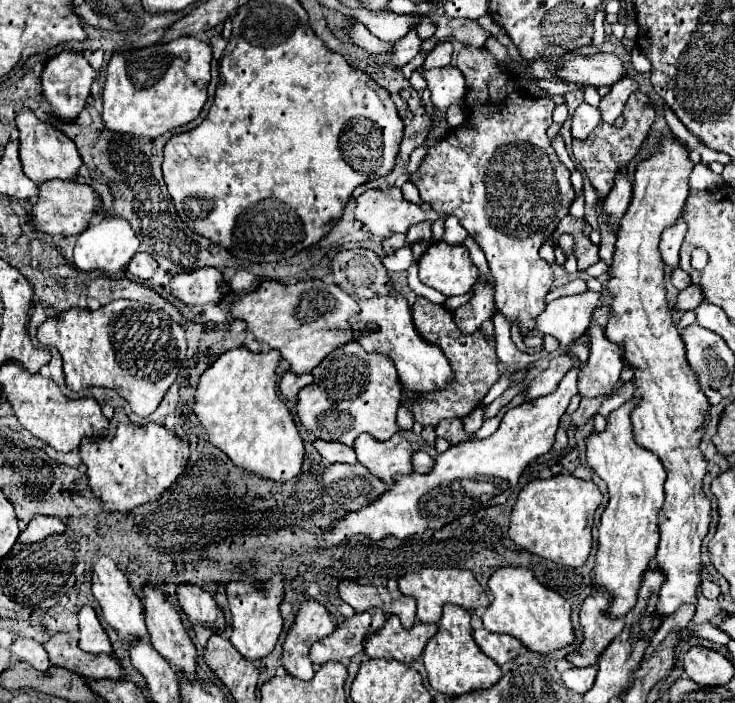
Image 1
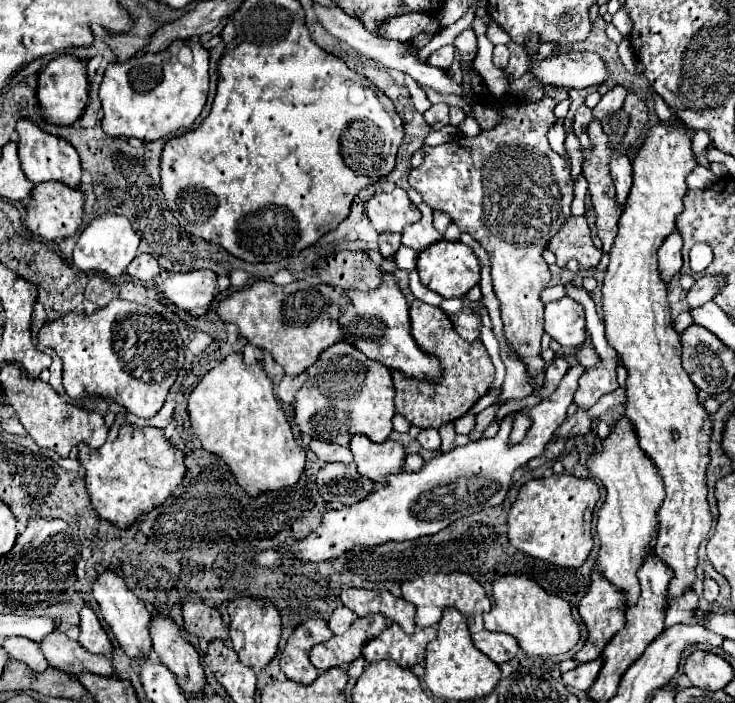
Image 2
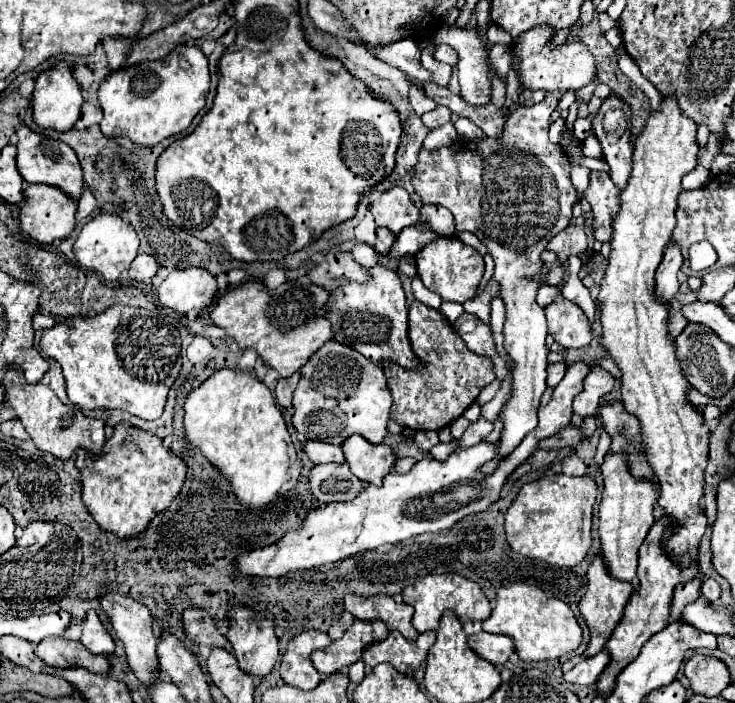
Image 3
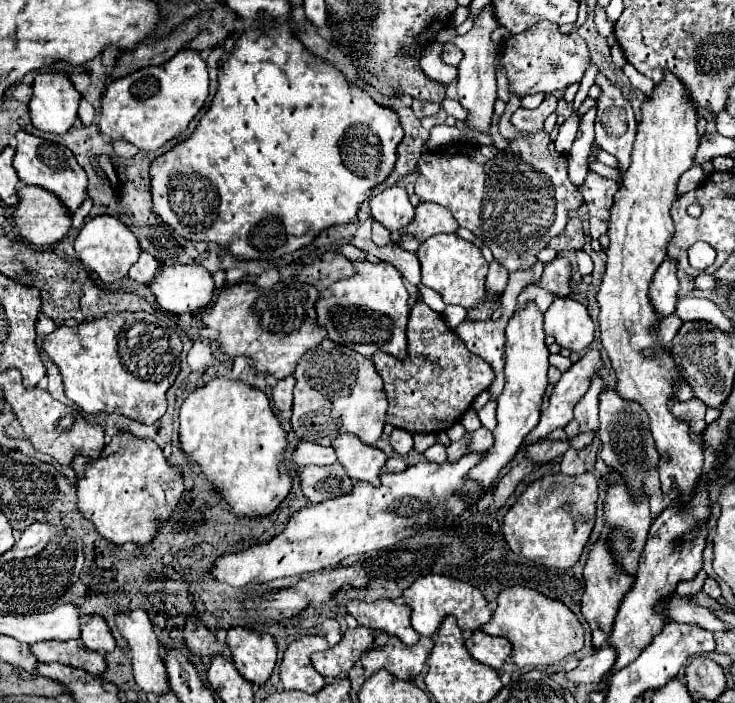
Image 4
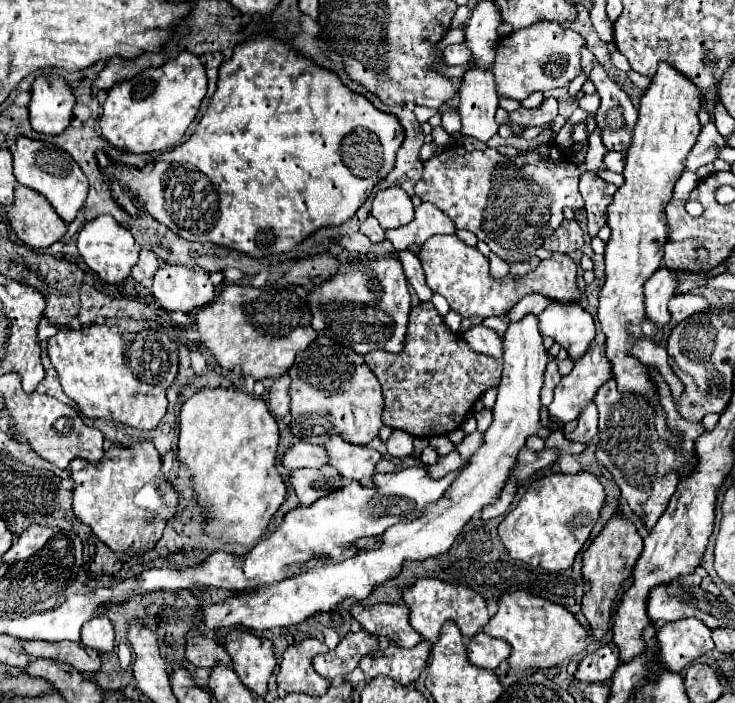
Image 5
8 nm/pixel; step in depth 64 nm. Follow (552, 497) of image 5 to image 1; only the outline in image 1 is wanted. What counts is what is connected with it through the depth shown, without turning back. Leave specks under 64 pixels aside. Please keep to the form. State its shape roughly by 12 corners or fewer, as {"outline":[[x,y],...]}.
{"outline":[[528,482],[512,540],[578,568],[592,550],[594,482]]}

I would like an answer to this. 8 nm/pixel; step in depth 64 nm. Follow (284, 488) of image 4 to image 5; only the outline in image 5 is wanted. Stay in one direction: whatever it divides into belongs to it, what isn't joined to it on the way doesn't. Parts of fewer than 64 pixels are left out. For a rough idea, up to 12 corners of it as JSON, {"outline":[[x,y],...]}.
{"outline":[[242,390],[180,408],[206,534],[248,552],[286,498],[278,424]]}

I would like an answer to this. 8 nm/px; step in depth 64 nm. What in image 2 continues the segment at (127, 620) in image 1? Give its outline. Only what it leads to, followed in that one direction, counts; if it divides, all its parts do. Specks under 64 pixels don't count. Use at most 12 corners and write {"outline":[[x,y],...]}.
{"outline":[[112,570],[94,598],[130,658],[150,652],[150,612]]}

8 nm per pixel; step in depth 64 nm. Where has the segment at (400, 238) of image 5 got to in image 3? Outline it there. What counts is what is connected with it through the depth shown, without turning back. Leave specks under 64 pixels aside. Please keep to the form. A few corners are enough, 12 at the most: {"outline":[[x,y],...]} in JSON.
{"outline":[[423,205],[420,220],[440,236],[456,231],[452,213],[442,206]]}

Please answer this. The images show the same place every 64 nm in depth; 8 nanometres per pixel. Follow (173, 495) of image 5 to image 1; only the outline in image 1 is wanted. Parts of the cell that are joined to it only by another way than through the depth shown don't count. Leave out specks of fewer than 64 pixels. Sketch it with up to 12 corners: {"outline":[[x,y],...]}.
{"outline":[[116,408],[80,456],[104,510],[128,514],[176,482],[190,444]]}

